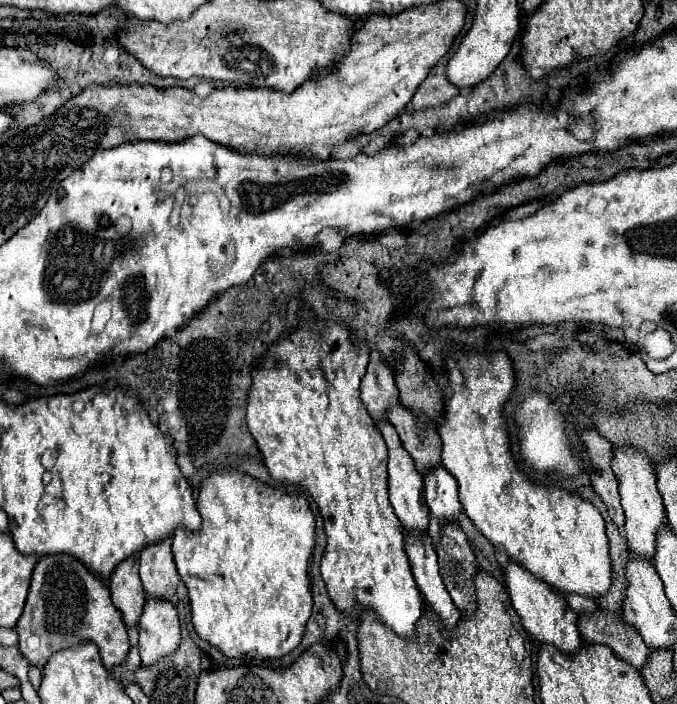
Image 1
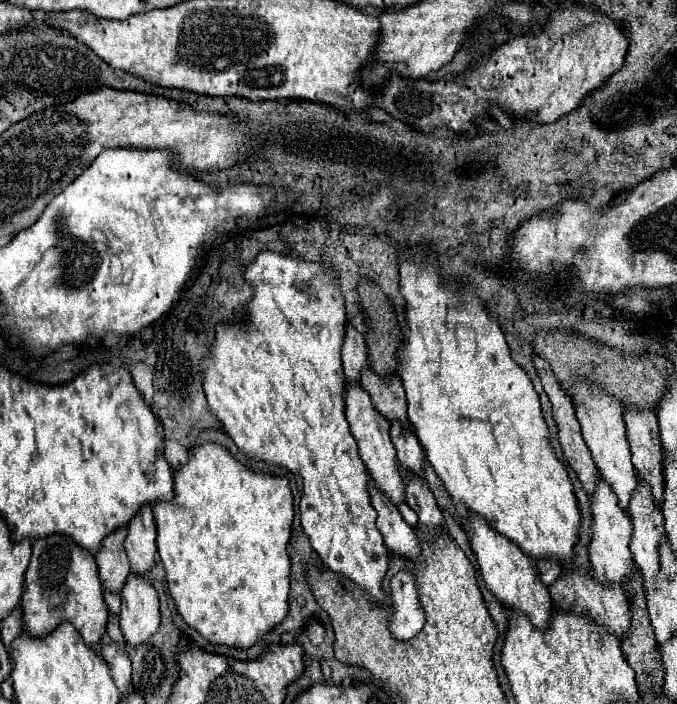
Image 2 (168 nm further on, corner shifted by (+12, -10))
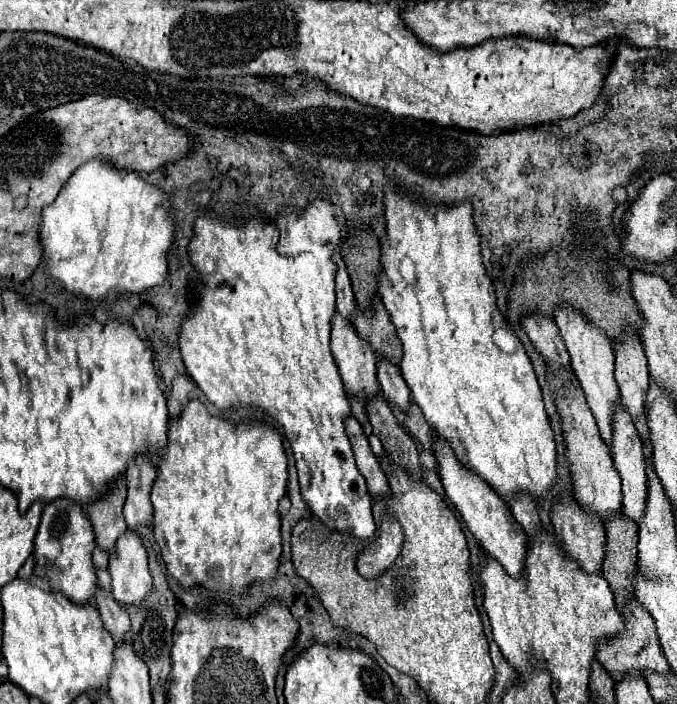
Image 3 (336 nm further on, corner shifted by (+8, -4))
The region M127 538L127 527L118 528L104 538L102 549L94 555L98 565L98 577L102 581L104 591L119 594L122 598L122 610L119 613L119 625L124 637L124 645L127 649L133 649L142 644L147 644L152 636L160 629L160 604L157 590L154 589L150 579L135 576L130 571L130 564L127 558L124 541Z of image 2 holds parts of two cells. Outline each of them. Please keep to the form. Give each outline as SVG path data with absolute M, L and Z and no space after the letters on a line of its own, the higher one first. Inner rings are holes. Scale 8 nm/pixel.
M127 527L118 528L117 532L104 538L102 549L94 555L104 591L120 594L130 576L130 564L124 548L126 538Z
M130 573L124 588L120 591L122 598L122 610L119 613L119 625L124 637L124 645L127 649L133 649L142 644L147 644L152 636L160 629L160 604L158 601L158 593L154 589L150 579L141 578Z

